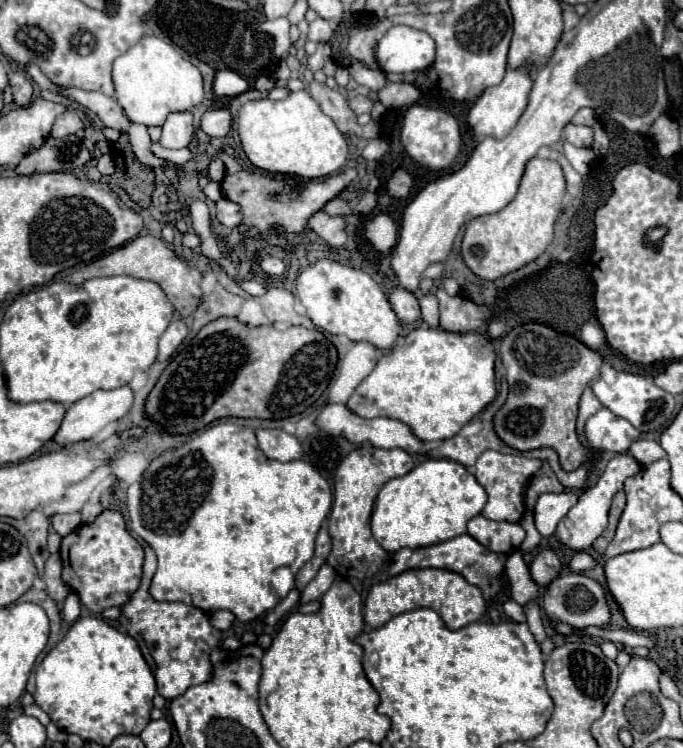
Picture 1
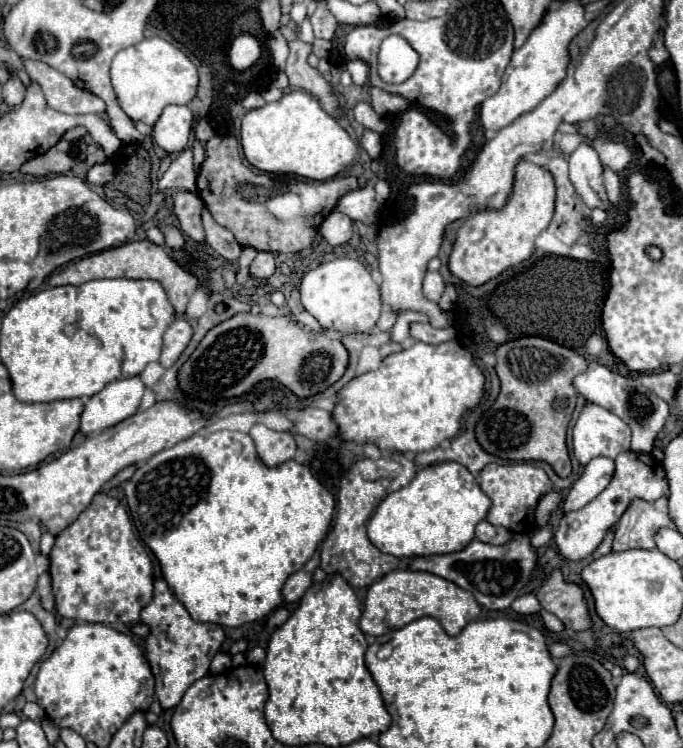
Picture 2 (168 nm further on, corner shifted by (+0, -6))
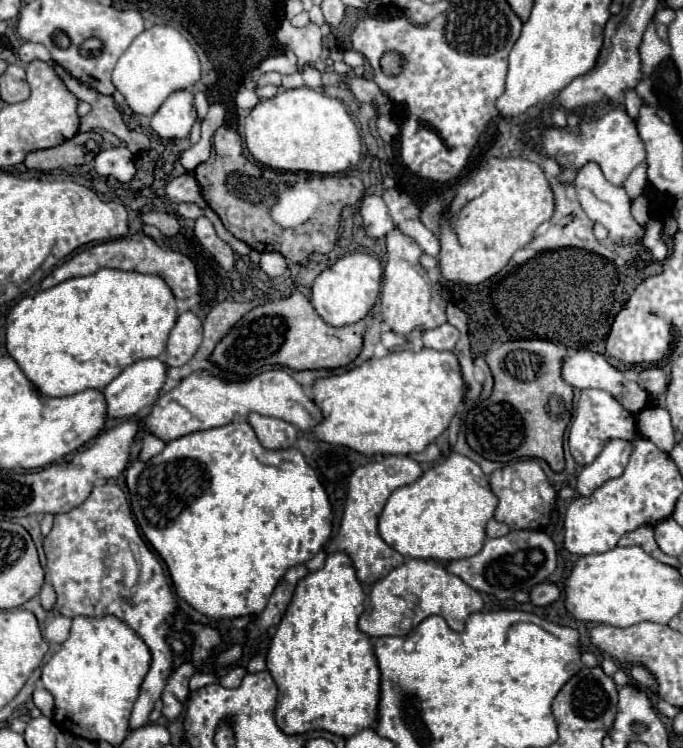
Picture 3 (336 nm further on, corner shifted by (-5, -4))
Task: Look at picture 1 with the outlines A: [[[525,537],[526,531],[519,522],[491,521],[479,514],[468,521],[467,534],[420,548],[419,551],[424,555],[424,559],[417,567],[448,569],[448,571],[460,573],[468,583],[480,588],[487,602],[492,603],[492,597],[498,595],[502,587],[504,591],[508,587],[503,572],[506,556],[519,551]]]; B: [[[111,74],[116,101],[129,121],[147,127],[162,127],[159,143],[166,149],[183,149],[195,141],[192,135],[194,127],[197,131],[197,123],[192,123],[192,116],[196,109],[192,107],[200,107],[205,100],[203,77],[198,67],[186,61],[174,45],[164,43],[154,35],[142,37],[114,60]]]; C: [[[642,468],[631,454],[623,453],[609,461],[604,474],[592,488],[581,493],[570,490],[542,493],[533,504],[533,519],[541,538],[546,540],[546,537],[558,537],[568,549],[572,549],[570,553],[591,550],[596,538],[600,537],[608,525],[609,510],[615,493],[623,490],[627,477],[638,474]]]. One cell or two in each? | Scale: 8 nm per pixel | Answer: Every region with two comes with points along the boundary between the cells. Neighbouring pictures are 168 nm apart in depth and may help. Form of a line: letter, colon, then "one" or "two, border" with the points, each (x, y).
A: two, border (467, 534), (493, 552), (506, 555)
B: two, border (193, 111), (171, 112), (166, 117), (162, 127)
C: two, border (580, 493), (577, 501), (555, 526), (554, 536)

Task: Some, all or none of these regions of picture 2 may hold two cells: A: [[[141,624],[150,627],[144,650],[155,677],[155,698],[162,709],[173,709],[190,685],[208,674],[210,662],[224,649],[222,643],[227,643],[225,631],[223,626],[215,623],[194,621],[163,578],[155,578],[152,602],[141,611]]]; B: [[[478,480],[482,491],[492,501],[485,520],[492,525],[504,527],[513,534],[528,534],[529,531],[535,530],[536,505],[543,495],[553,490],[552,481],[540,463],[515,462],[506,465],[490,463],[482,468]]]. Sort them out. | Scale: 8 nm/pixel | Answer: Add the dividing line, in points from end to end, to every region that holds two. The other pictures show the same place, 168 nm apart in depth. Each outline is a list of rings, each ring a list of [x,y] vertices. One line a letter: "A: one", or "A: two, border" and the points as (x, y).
A: one
B: one

